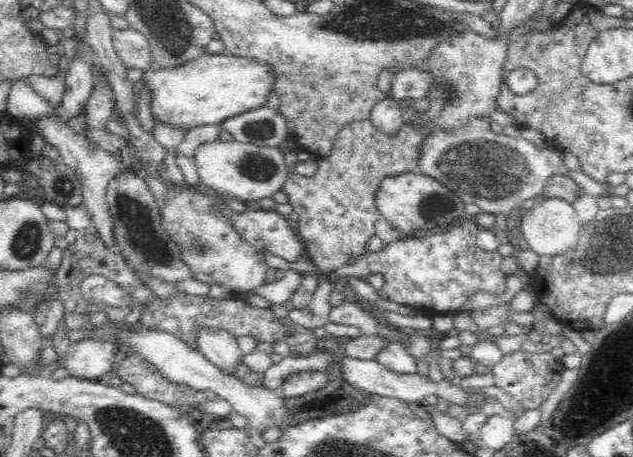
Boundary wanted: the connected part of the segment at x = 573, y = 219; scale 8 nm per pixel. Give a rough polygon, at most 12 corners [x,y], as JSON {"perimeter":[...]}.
{"perimeter":[[540,198],[519,218],[528,249],[576,248],[582,222],[572,203]]}

